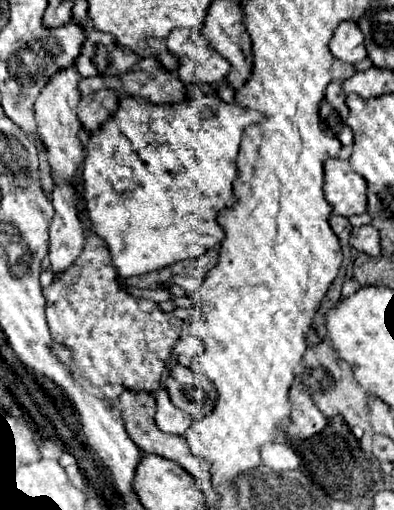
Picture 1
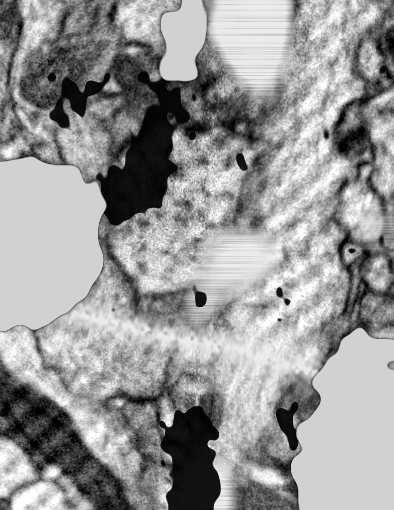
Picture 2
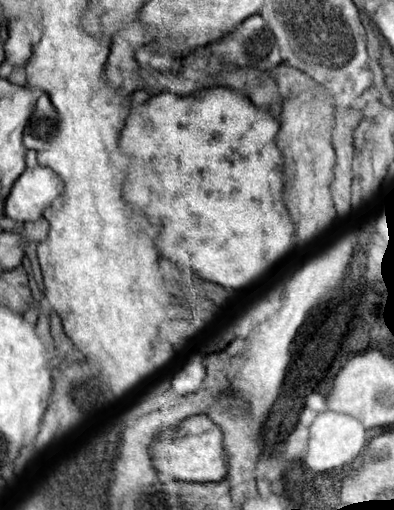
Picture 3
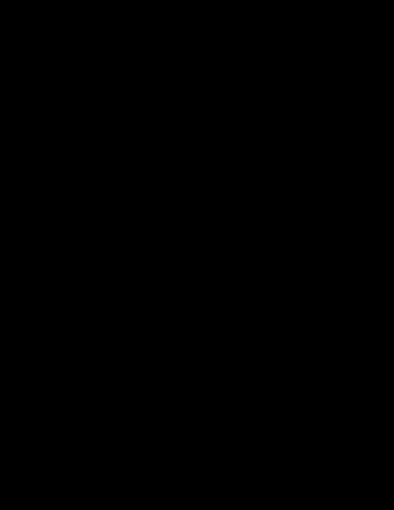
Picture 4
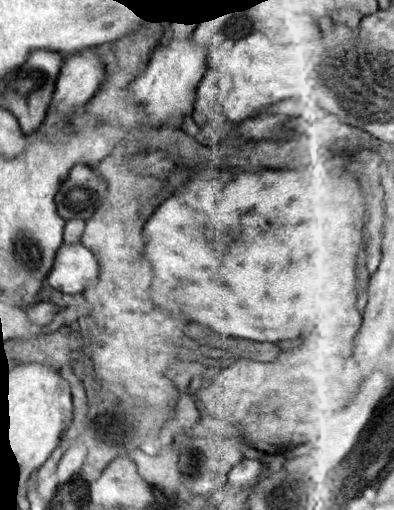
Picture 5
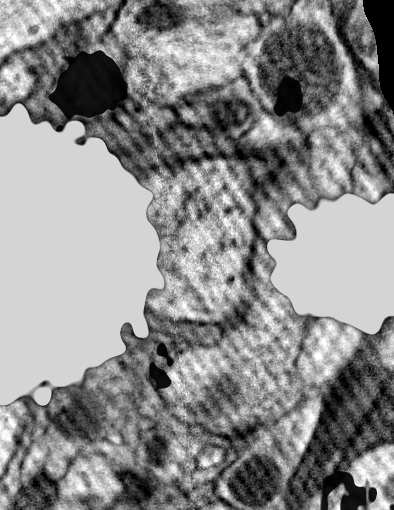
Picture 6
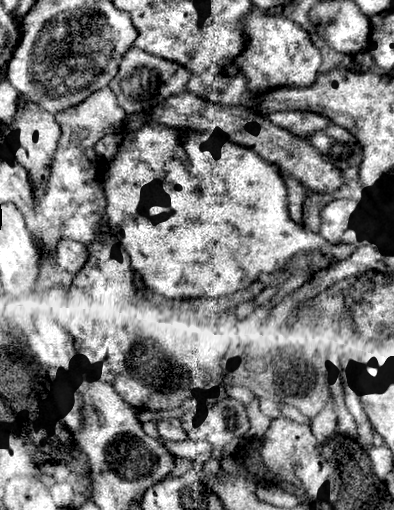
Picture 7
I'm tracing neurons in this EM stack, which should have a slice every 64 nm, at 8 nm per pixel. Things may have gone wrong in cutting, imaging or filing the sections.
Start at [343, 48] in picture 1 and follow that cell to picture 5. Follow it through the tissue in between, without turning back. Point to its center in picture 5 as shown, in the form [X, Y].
[82, 78]

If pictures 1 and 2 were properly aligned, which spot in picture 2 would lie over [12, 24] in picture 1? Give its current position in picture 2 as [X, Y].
[24, 48]

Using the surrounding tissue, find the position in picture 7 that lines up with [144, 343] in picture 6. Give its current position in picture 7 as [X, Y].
[248, 320]

